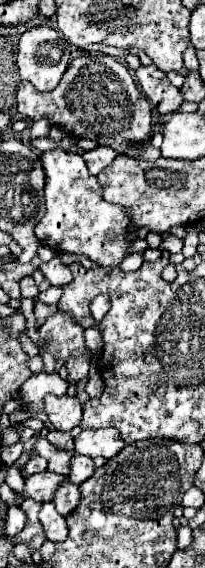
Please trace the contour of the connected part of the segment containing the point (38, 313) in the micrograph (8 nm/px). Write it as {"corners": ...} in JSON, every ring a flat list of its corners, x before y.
{"corners":[[36,302,36,308,34,308,34,316,36,316,36,324,42,324,50,314,54,314,58,308,56,306,46,306,42,302]]}

